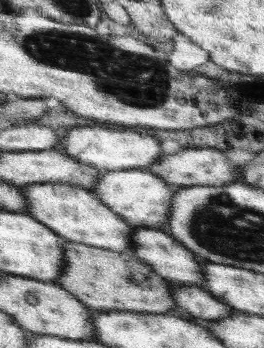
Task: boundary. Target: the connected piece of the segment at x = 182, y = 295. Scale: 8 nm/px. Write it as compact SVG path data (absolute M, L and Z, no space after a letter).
M174 282L171 295L176 301L176 309L190 313L197 320L226 319L236 312L232 306L224 303L222 298L216 298L192 284Z

